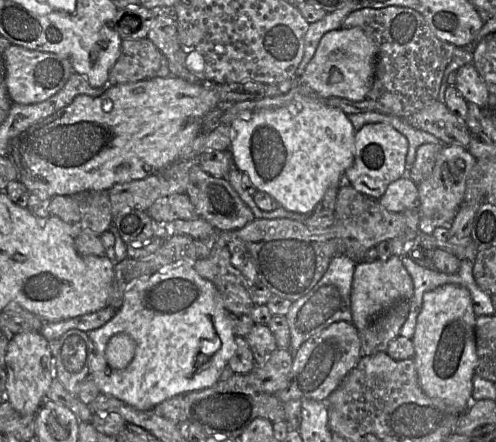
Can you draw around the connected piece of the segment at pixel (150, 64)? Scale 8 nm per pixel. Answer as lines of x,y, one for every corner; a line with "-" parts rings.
148,38
122,40
120,55
109,72
105,86
156,77
163,63
167,64
165,57

